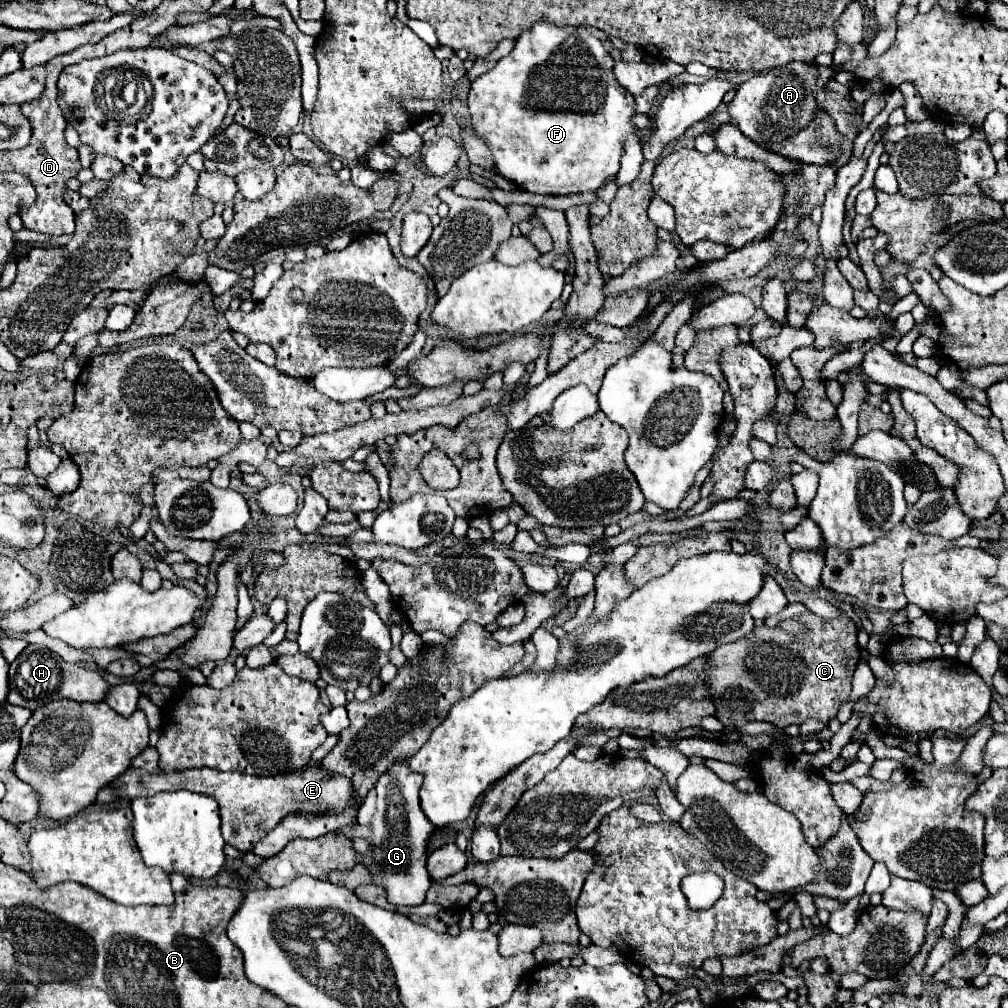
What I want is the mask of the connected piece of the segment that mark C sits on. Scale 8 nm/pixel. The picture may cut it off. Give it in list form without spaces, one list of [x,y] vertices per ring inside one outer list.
[[[811,611],[801,615],[807,625],[807,633],[803,635],[787,635],[781,629],[767,629],[765,641],[755,641],[753,635],[741,637],[733,643],[717,647],[709,655],[709,685],[711,699],[717,707],[717,719],[727,727],[741,727],[749,721],[769,721],[777,727],[801,725],[807,719],[817,719],[821,723],[829,723],[839,707],[851,699],[851,679],[859,661],[857,649],[857,627],[849,617],[823,619]]]

